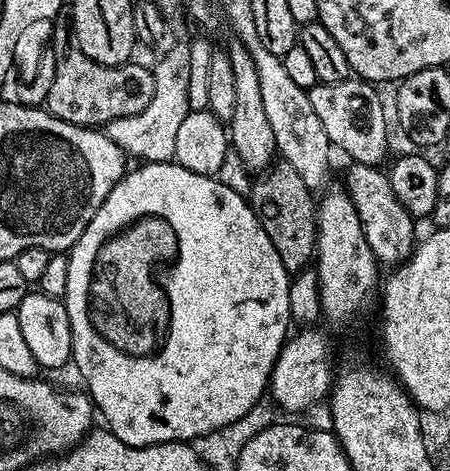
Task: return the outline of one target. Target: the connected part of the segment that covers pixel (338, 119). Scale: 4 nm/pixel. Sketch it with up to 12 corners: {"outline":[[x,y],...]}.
{"outline":[[369,81],[317,84],[312,108],[331,146],[383,164],[386,117]]}

